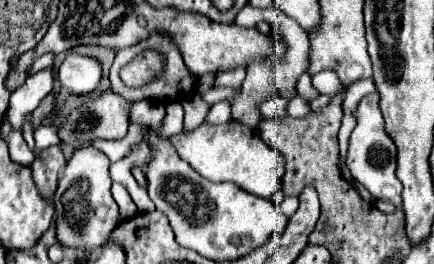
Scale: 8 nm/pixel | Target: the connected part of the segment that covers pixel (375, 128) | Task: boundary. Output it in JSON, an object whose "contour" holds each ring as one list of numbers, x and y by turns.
{"contour":[[369,94,365,96,357,110,353,112,357,126,351,132,351,140,349,140,349,152,347,152,347,166,351,170,351,176,361,182,373,198,377,200,387,200,395,206,401,204,401,182,395,176,397,172,397,150,393,140,387,136,385,128,383,128,383,116,379,110,379,94]]}

